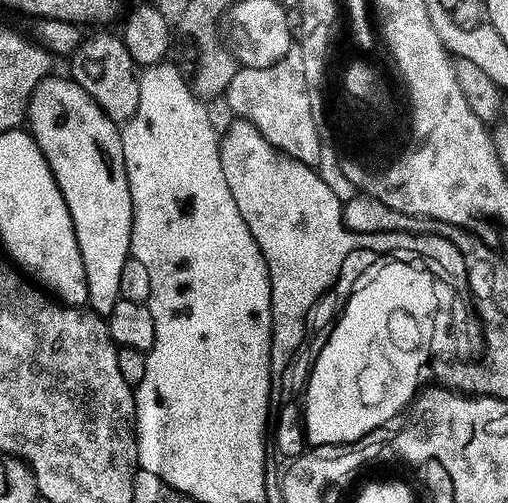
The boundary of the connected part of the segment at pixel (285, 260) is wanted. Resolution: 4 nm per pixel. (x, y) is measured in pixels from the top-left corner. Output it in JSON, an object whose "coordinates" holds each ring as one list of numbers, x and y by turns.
{"coordinates":[[233,120,228,130,223,130,220,137,220,158,222,159,222,175,226,175,226,183,230,186,230,195,234,195,234,203,238,203,238,211,242,211,242,219,246,219,246,227,250,227,250,235,254,235,254,243,262,251,266,259,266,267,270,275,270,303,272,304,272,333,300,333,304,329,304,309,316,301,316,293,332,281,332,273,340,269,340,261,344,254,354,250,357,245,381,249,444,249,444,266,450,273,466,273,464,256,454,243,450,243,435,231,423,233,355,233,344,225,342,202,322,183,319,172,313,166,302,163,298,159,288,157,285,153,265,138,246,120]]}

